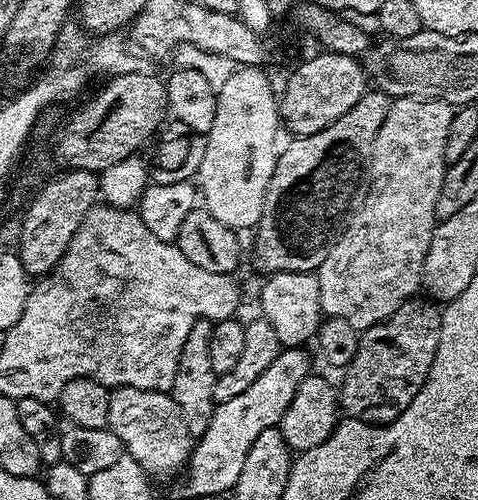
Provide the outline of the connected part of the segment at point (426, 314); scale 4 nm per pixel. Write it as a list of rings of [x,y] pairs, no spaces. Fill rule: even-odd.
[[[420,296],[409,298],[389,318],[363,331],[354,360],[343,371],[344,383],[338,386],[343,413],[360,422],[387,424],[406,412],[434,364],[441,332],[441,307]]]

